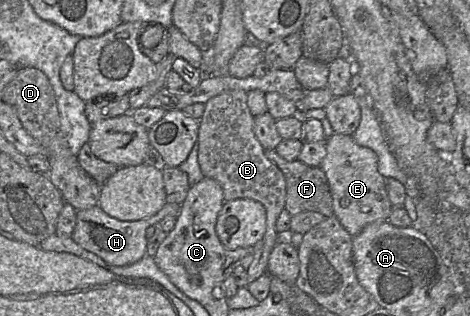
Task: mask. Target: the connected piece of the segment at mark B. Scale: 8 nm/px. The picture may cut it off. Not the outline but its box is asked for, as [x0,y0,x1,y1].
[198,90,286,284]

